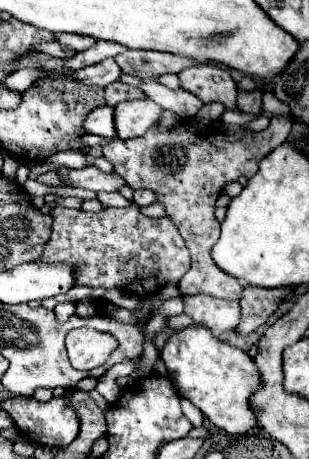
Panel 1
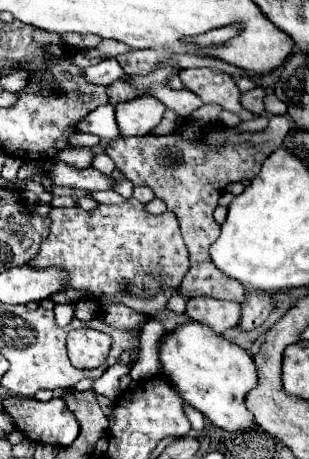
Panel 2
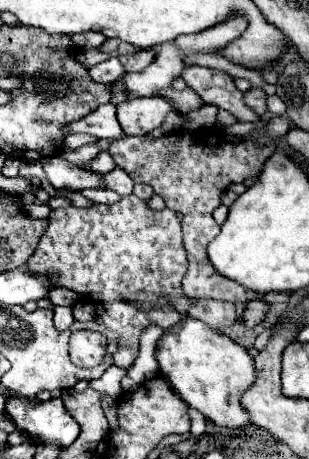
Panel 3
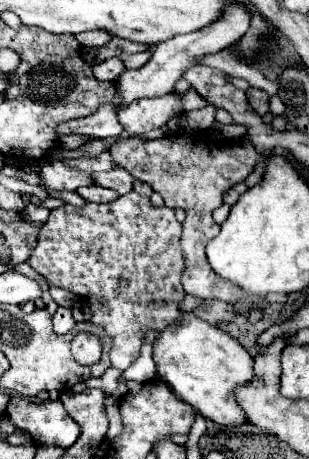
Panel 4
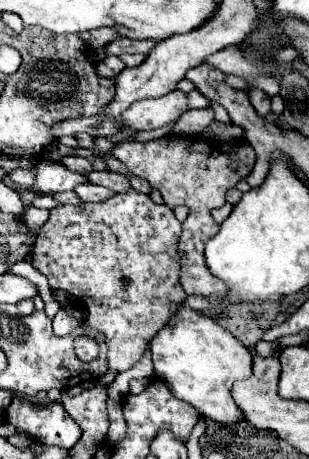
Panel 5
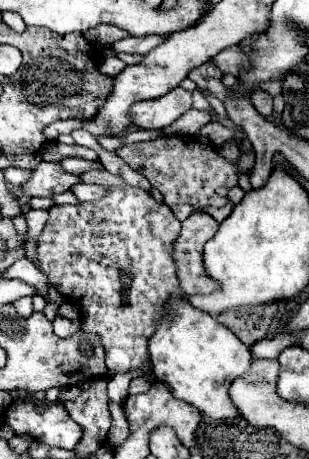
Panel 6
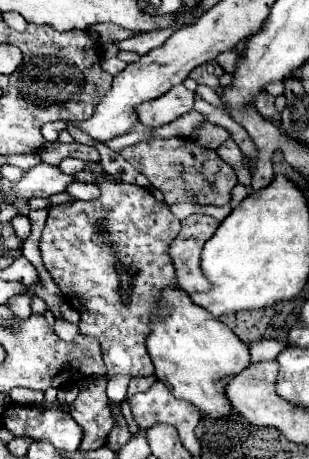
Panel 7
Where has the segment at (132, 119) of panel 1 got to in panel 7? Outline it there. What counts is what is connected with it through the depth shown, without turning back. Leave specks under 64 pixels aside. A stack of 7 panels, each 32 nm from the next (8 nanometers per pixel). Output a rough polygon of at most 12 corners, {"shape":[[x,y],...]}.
{"shape":[[182,84],[134,108],[148,128],[192,110],[194,92]]}

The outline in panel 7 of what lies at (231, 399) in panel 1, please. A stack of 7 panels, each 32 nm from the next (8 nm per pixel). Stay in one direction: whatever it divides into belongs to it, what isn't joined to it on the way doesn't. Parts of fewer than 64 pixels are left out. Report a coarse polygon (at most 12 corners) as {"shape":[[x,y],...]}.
{"shape":[[180,288],[164,290],[146,348],[154,376],[226,418],[248,346]]}

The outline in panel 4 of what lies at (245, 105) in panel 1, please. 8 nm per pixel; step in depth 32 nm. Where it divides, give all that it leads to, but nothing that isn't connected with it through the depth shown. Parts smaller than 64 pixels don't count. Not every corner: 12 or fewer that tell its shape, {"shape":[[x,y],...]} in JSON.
{"shape":[[250,88],[246,92],[248,104],[256,114],[268,112],[268,94]]}

